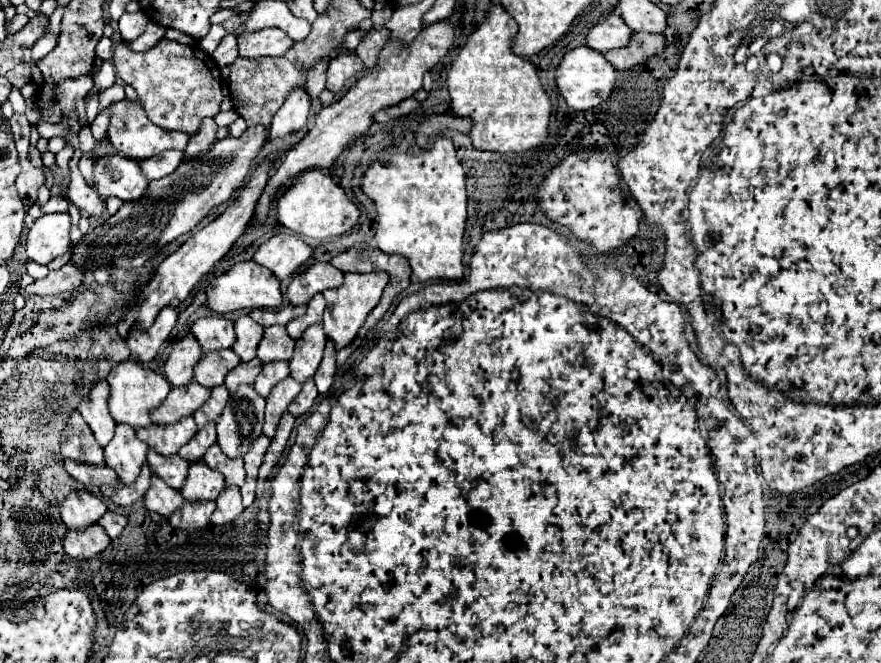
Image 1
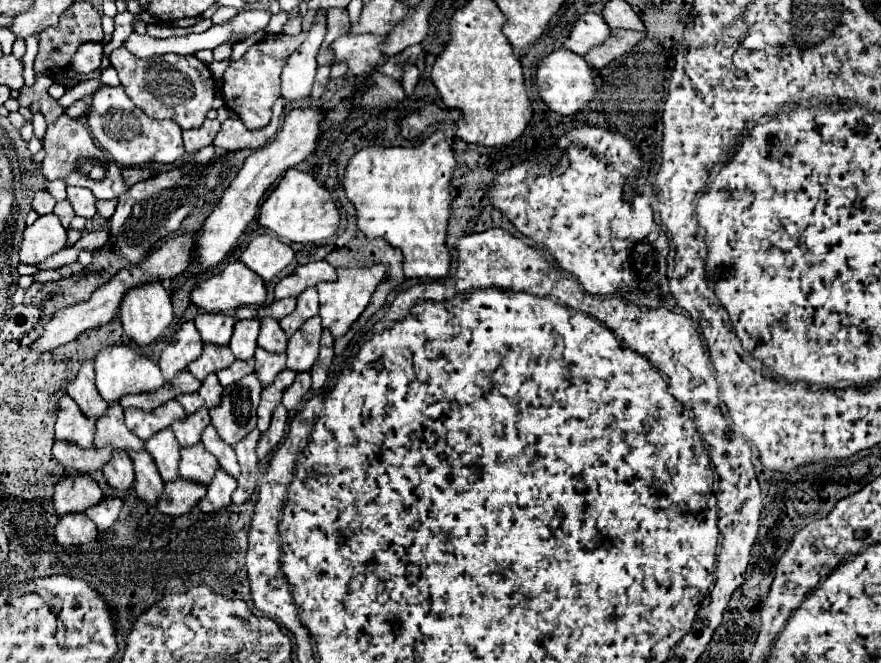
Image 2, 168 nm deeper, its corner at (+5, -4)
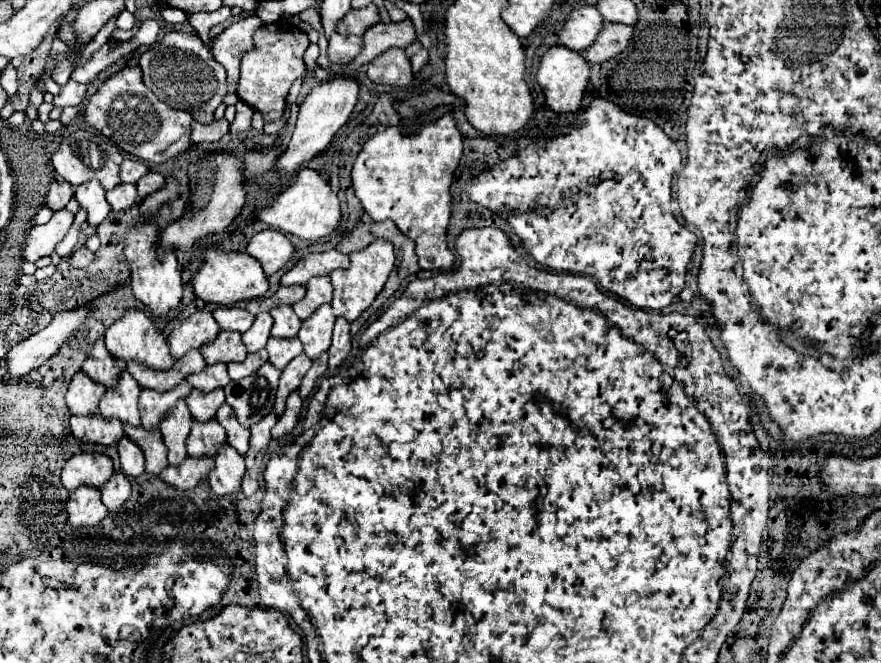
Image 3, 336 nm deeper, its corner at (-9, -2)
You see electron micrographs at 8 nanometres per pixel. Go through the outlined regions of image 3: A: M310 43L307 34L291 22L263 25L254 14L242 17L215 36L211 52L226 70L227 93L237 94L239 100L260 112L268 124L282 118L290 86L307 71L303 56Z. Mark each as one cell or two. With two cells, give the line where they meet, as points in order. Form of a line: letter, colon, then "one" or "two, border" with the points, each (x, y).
A: two, border (263, 25), (254, 33), (251, 50), (240, 61), (236, 93)

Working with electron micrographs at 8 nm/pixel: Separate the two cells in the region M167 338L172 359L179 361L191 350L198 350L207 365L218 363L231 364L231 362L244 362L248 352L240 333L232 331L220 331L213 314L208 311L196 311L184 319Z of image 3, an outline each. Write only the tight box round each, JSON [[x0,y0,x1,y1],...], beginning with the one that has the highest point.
[[167,311,220,361],[199,331,248,365]]

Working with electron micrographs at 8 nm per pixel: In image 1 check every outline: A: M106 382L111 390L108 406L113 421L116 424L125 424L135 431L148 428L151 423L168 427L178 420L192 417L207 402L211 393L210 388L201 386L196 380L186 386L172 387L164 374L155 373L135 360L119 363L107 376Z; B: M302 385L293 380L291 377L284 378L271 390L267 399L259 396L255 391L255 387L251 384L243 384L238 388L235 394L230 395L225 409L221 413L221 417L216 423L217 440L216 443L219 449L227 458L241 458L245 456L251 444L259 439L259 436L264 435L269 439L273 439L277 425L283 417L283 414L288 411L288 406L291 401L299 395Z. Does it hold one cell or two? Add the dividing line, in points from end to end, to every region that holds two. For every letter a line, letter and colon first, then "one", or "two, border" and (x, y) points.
A: two, border (172, 387), (160, 405), (150, 413), (150, 420), (152, 422)
B: two, border (266, 399), (263, 408), (262, 434)

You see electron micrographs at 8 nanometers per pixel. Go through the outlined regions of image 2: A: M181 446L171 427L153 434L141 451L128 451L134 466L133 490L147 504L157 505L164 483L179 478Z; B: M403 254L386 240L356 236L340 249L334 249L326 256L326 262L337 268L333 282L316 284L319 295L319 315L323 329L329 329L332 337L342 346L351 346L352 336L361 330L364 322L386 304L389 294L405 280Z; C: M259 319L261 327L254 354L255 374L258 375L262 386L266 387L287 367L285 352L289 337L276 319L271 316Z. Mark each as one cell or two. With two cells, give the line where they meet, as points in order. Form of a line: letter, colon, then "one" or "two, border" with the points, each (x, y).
A: two, border (144, 449), (153, 459), (159, 476), (164, 482)
B: two, border (337, 268), (380, 263), (385, 268), (385, 273), (361, 314), (344, 334), (336, 338)
C: two, border (257, 347), (262, 347), (267, 351), (282, 351), (284, 353)

